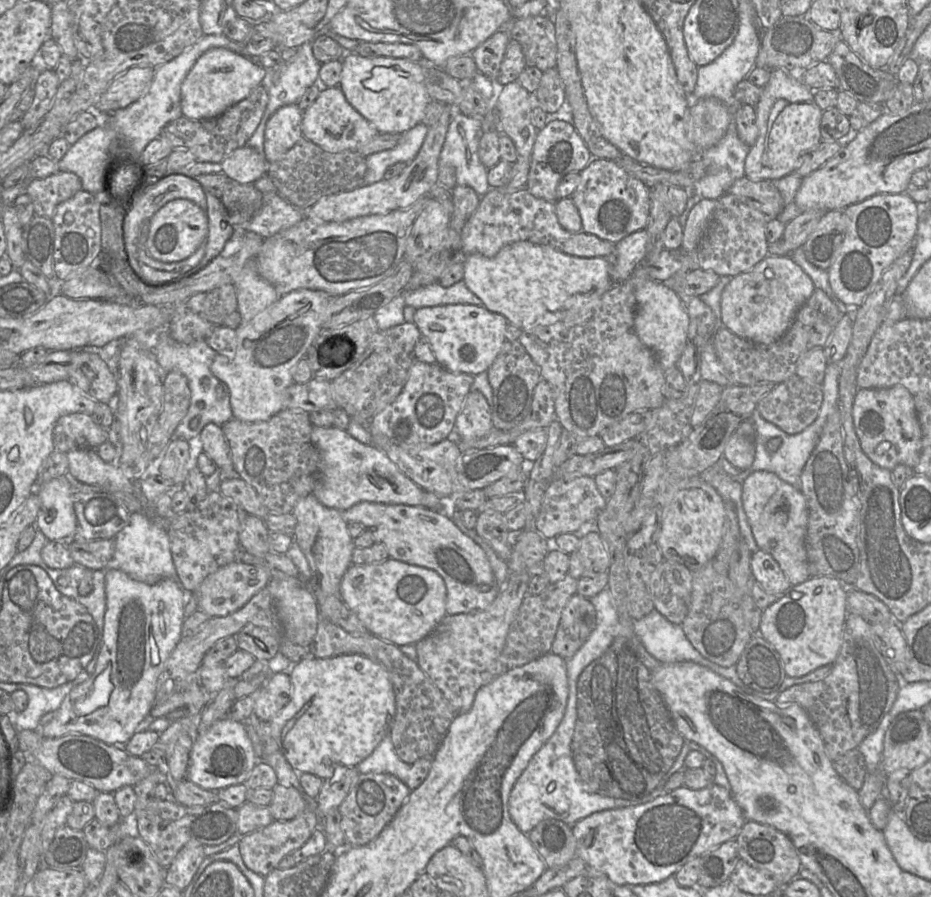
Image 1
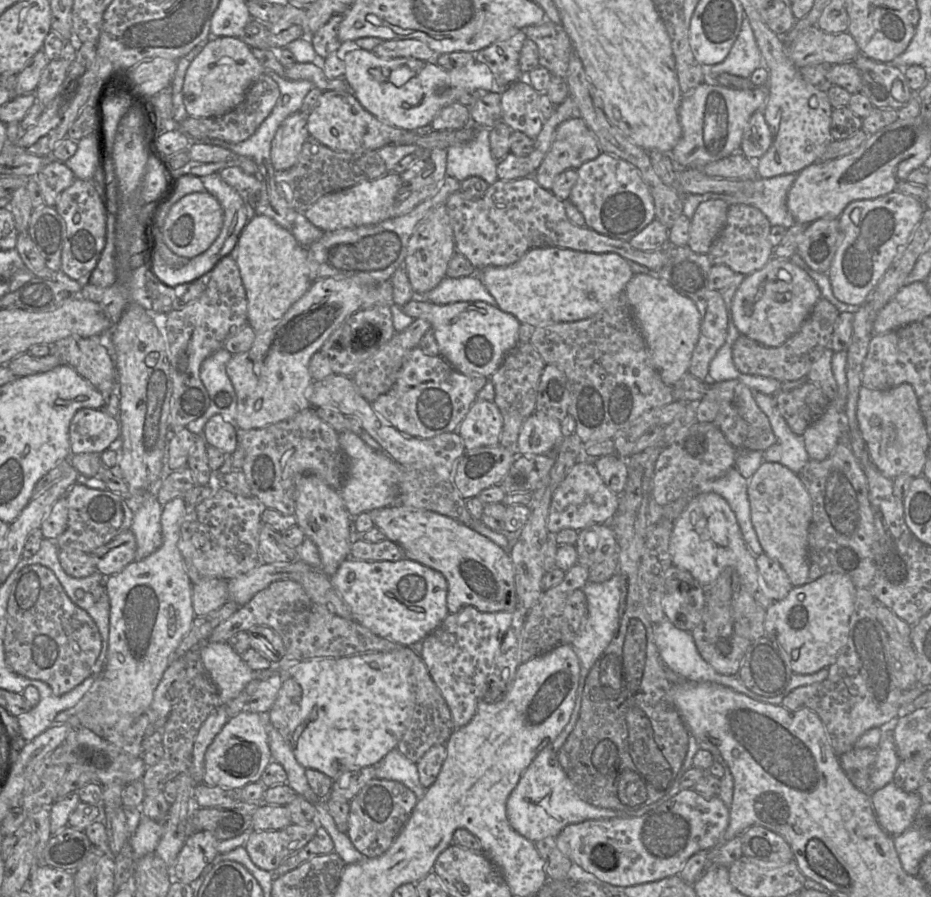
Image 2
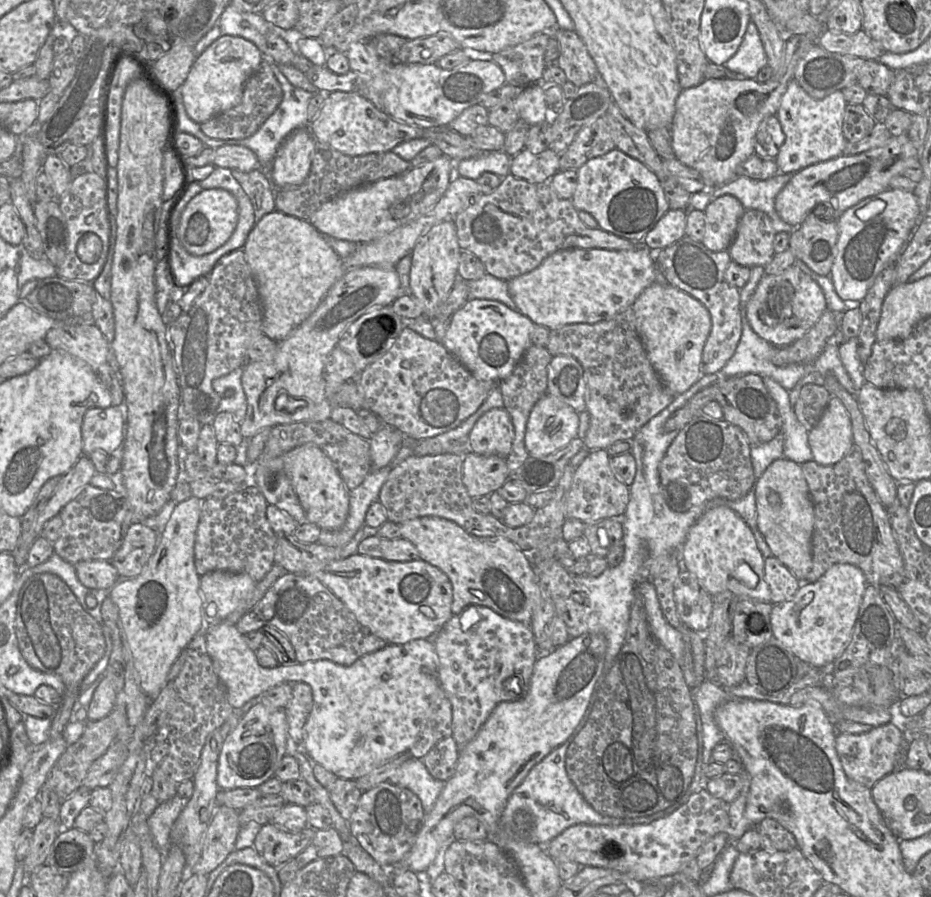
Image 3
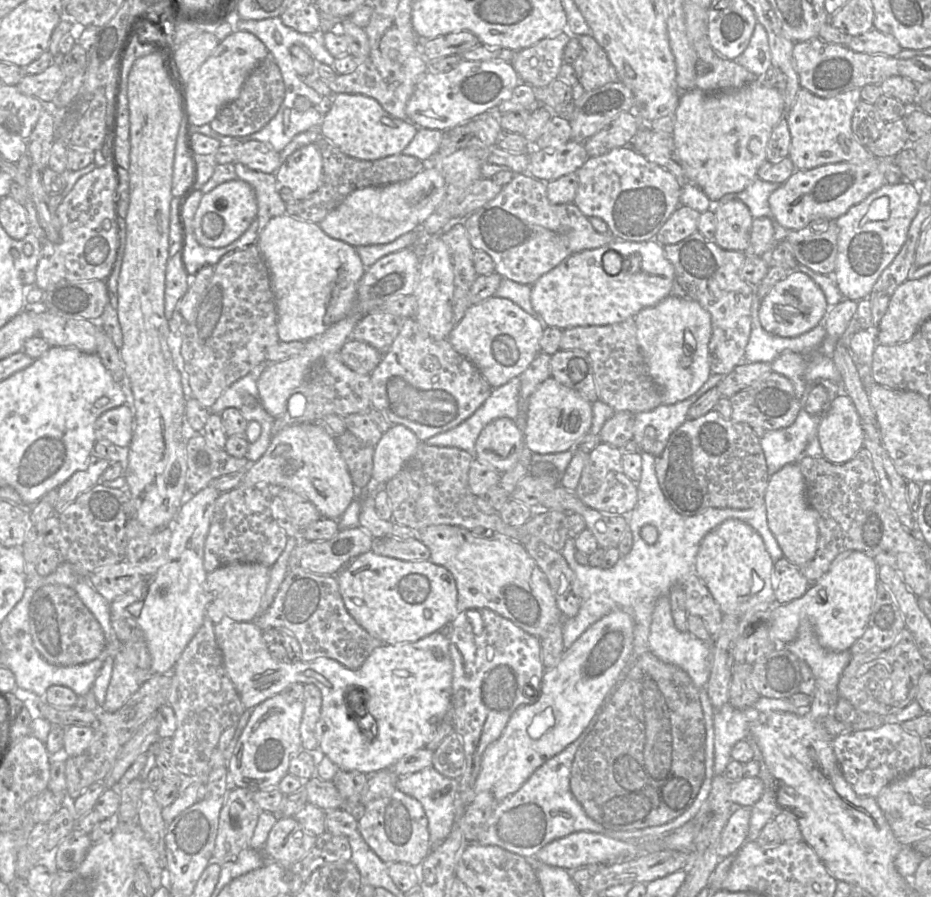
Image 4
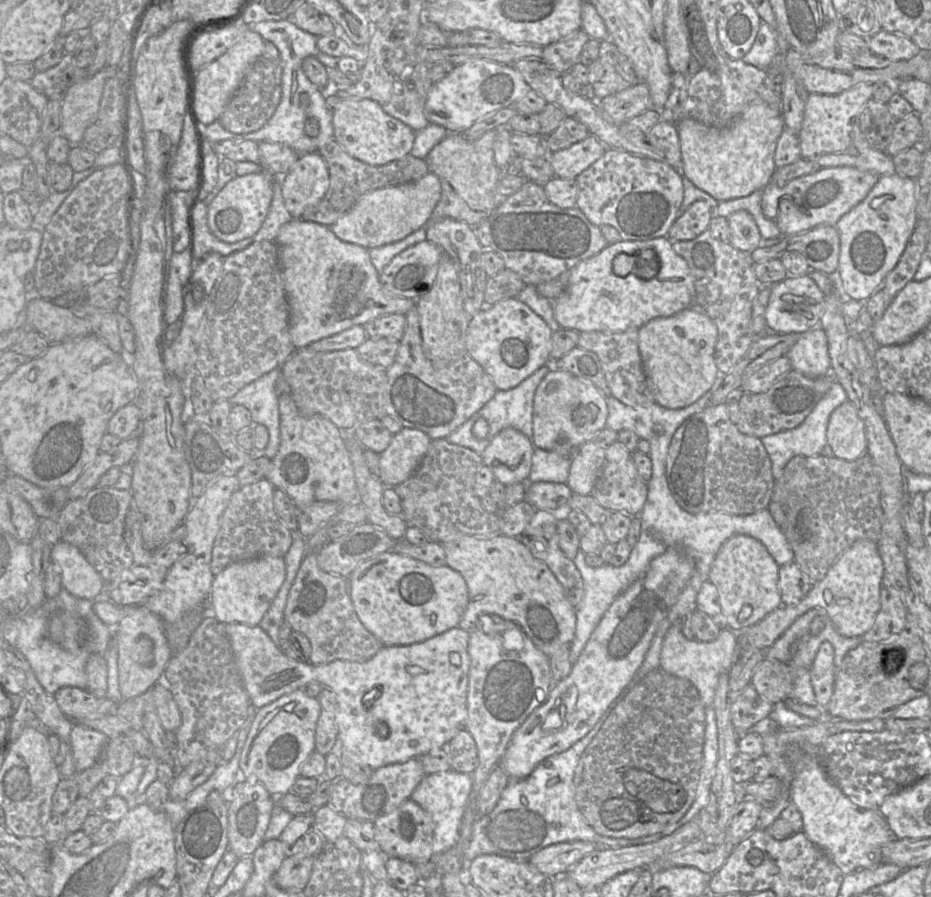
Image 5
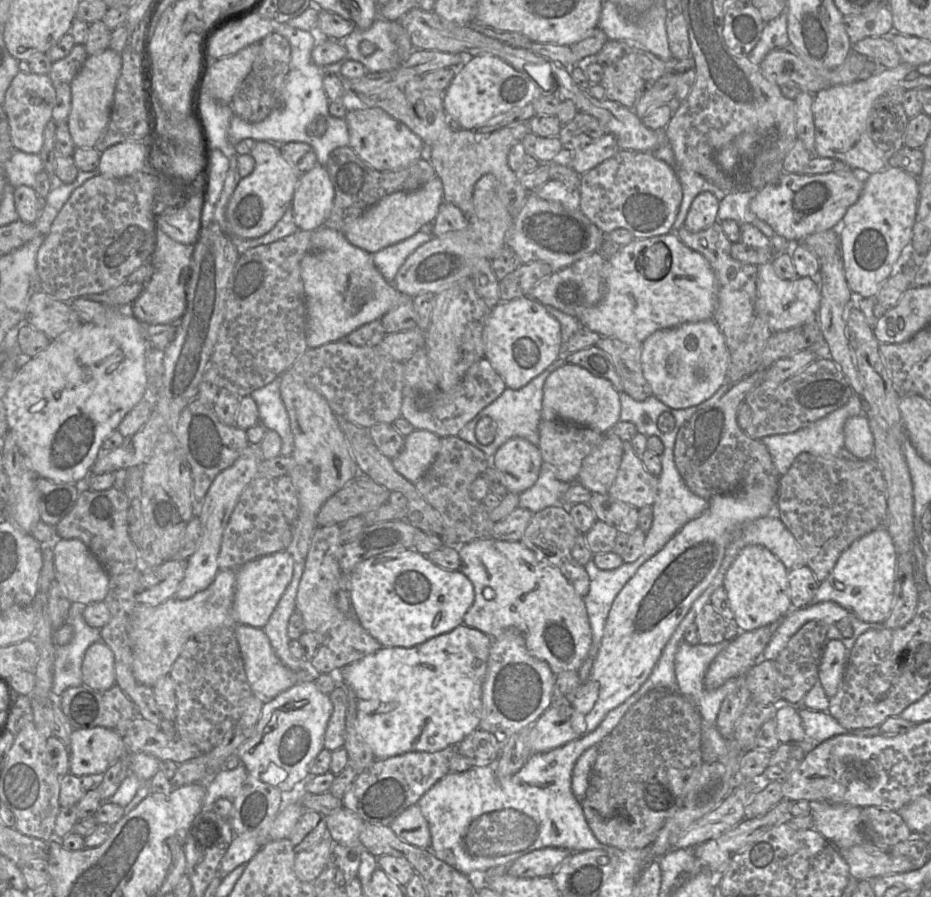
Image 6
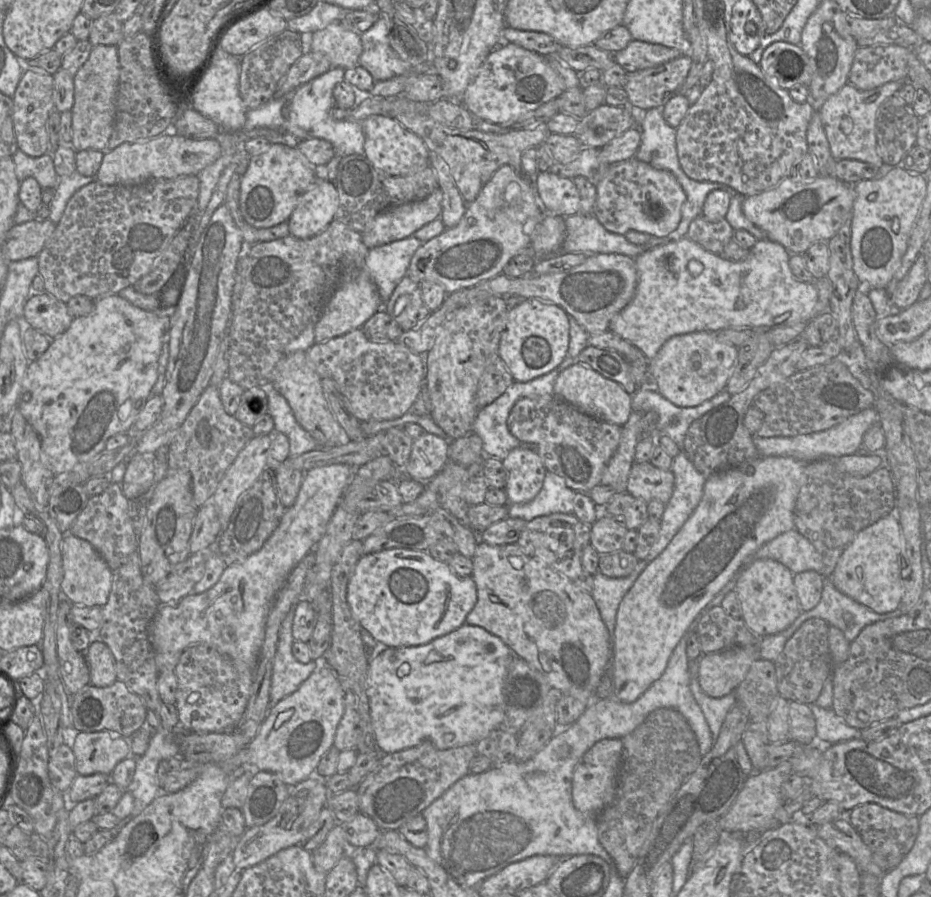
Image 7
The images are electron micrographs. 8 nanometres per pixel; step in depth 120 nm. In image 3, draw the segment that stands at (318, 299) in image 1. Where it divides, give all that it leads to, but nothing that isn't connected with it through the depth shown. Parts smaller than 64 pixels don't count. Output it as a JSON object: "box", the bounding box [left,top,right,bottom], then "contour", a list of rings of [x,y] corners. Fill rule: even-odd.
{"box":[240,266,401,439],"contour":[[[361,266],[348,269],[330,287],[314,312],[285,339],[277,341],[277,351],[272,361],[253,362],[243,370],[241,383],[247,410],[240,422],[242,437],[251,439],[262,429],[275,425],[330,419],[331,405],[325,395],[324,380],[326,357],[351,322],[371,309],[391,305],[401,293],[395,268]],[[281,395],[292,397],[299,407],[291,413],[277,410],[275,401]]]}

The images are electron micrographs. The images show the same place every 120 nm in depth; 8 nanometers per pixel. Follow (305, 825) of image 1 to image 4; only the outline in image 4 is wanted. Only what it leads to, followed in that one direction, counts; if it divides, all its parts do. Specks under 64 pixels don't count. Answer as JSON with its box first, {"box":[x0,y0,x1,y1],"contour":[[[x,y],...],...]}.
{"box":[264,817,317,866],"contour":[[[294,817],[277,819],[264,844],[264,855],[282,866],[303,859],[314,847],[317,838],[307,832]]]}

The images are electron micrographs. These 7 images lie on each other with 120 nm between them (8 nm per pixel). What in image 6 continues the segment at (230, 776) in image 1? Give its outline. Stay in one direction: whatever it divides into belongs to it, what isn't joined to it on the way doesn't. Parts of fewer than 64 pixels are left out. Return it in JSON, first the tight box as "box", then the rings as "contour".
{"box":[236,681,333,792],"contour":[[[300,681],[263,703],[253,735],[238,748],[236,755],[249,776],[252,775],[278,788],[281,792],[290,791],[296,783],[312,777],[309,774],[309,766],[318,753],[324,749],[325,731],[332,712],[333,705],[329,696],[321,692],[314,681]]]}

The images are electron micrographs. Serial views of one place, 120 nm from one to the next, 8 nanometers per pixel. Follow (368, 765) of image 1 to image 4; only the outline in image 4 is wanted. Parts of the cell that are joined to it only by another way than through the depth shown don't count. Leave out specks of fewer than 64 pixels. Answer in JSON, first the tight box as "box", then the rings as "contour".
{"box":[396,766,459,852],"contour":[[[430,766],[430,767],[427,767],[419,772],[412,773],[412,774],[406,775],[406,776],[401,776],[399,778],[399,780],[397,781],[396,788],[397,788],[397,790],[415,798],[423,806],[426,817],[428,819],[428,829],[429,829],[429,835],[430,835],[430,838],[429,838],[429,840],[430,840],[430,852],[431,852],[431,845],[432,845],[433,849],[436,849],[448,837],[448,835],[452,831],[452,827],[454,824],[454,816],[455,816],[455,799],[456,799],[456,796],[458,794],[458,791],[459,791],[459,780],[445,777],[442,774],[440,774],[435,768]]]}

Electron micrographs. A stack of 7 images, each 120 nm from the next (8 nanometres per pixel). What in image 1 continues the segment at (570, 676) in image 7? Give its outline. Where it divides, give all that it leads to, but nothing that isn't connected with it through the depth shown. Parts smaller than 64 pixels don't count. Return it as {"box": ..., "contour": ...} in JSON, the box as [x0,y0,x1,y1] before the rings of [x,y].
{"box":[341,501,499,615],"contour":[[[364,501],[341,514],[346,522],[363,524],[366,530],[372,533],[375,543],[382,543],[386,546],[389,558],[437,572],[446,586],[446,614],[456,615],[485,610],[498,596],[499,586],[484,550],[465,535],[445,513],[422,506]]]}

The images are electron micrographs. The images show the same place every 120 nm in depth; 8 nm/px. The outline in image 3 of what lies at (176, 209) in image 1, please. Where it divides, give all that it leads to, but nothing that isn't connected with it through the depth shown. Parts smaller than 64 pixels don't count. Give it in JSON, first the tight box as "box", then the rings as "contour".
{"box":[177,188,238,255],"contour":[[[222,188],[206,189],[197,194],[182,212],[177,237],[191,254],[206,255],[222,246],[233,234],[238,222],[236,198]]]}

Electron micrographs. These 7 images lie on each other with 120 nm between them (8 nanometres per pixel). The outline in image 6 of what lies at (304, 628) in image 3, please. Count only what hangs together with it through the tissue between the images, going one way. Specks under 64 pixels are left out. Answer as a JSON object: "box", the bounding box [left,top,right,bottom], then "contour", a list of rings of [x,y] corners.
{"box":[296,524,382,674],"contour":[[[335,524],[315,529],[296,595],[296,609],[302,615],[305,631],[311,631],[320,636],[320,645],[315,656],[310,660],[319,674],[338,674],[342,667],[358,661],[382,647],[362,627],[354,615],[344,614],[337,606],[336,596],[341,588],[339,557],[342,545],[340,525]]]}

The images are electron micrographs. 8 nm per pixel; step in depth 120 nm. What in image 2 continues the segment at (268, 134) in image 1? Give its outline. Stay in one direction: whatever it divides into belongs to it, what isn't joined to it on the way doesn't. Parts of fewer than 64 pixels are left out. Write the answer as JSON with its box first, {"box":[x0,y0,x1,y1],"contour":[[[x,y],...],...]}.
{"box":[271,111,309,171],"contour":[[[300,111],[281,123],[271,145],[271,161],[275,171],[287,170],[297,162],[309,136],[307,116]]]}

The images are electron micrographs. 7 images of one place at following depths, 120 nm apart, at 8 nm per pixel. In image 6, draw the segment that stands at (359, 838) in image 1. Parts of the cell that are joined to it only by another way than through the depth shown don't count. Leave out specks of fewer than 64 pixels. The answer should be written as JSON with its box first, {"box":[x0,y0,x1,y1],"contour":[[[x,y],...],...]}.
{"box":[389,805,431,849],"contour":[[[418,805],[403,811],[389,827],[399,839],[408,844],[422,849],[431,847],[430,828]]]}

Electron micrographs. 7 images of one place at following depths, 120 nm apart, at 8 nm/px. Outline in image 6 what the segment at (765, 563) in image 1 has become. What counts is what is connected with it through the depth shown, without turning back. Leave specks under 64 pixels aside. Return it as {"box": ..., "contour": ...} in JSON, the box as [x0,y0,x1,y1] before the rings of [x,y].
{"box":[788,566,820,609],"contour":[[[807,566],[789,570],[788,583],[792,609],[801,609],[809,605],[820,585]]]}

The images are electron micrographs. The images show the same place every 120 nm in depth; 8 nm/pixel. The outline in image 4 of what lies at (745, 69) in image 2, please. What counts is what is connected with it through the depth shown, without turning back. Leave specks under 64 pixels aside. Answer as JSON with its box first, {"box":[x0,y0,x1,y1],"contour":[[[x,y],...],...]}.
{"box":[734,22,772,77],"contour":[[[757,22],[747,48],[734,61],[757,77],[772,68],[768,35],[762,24]]]}

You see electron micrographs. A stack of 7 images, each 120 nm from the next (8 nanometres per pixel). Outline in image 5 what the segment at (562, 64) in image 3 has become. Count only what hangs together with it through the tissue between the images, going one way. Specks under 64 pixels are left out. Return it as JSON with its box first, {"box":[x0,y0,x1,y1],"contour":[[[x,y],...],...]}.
{"box":[588,40,640,98],"contour":[[[601,40],[599,55],[588,70],[589,83],[598,98],[640,83],[629,58],[610,40]]]}

